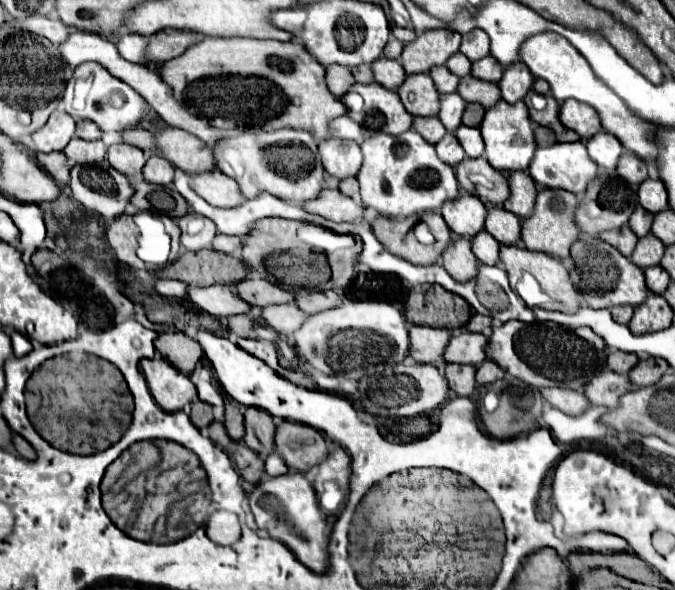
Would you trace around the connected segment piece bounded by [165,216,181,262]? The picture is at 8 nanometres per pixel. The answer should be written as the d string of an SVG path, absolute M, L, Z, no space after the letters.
M165 216L165 228L167 228L167 234L171 236L171 256L169 256L169 262L175 262L179 258L179 236L181 236L181 230L179 230L177 222L171 216Z

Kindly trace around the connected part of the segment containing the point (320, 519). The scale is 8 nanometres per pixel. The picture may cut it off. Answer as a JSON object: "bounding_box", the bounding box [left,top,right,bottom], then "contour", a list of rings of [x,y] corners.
{"bounding_box":[253,472,329,572],"contour":[[[289,472],[285,476],[265,480],[261,484],[261,488],[267,494],[261,502],[263,508],[259,504],[253,504],[253,514],[255,514],[257,526],[267,530],[271,538],[281,540],[299,558],[299,562],[303,562],[307,568],[311,568],[313,572],[325,572],[327,570],[329,532],[327,532],[325,514],[319,508],[313,486],[305,480],[305,476],[301,472]]]}

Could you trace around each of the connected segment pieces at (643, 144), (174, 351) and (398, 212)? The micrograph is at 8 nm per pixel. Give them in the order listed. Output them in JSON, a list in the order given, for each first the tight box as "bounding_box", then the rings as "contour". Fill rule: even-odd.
[{"bounding_box":[519,32,655,160],"contour":[[[541,32],[541,34],[529,36],[521,44],[519,56],[521,56],[521,62],[525,62],[529,66],[531,74],[535,78],[543,78],[549,82],[551,94],[557,102],[563,102],[567,98],[575,98],[579,102],[593,106],[601,118],[601,128],[605,132],[619,138],[619,142],[629,152],[639,154],[643,160],[655,160],[655,146],[649,140],[653,134],[653,124],[631,114],[631,110],[625,106],[625,102],[613,90],[609,90],[603,82],[599,82],[599,78],[595,78],[591,66],[587,66],[587,62],[573,48],[573,44],[567,42],[567,38],[563,38],[555,32]]]},{"bounding_box":[155,332,203,374],"contour":[[[161,332],[155,338],[155,348],[167,362],[171,362],[177,370],[183,370],[185,374],[193,372],[195,364],[203,354],[199,342],[183,332]]]},{"bounding_box":[357,130,459,218],"contour":[[[415,130],[399,136],[375,134],[361,144],[363,166],[357,174],[361,184],[363,206],[375,208],[381,216],[407,218],[427,210],[439,210],[445,200],[459,196],[459,182],[455,170],[441,162],[435,154],[435,146],[421,138]]]}]

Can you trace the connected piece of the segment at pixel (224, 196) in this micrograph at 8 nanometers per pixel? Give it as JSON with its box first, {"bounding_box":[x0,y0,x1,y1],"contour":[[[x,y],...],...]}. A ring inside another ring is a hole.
{"bounding_box":[189,170,243,208],"contour":[[[219,170],[191,174],[189,184],[211,206],[231,208],[231,206],[237,206],[243,202],[237,182],[231,180],[229,176],[223,176]]]}

